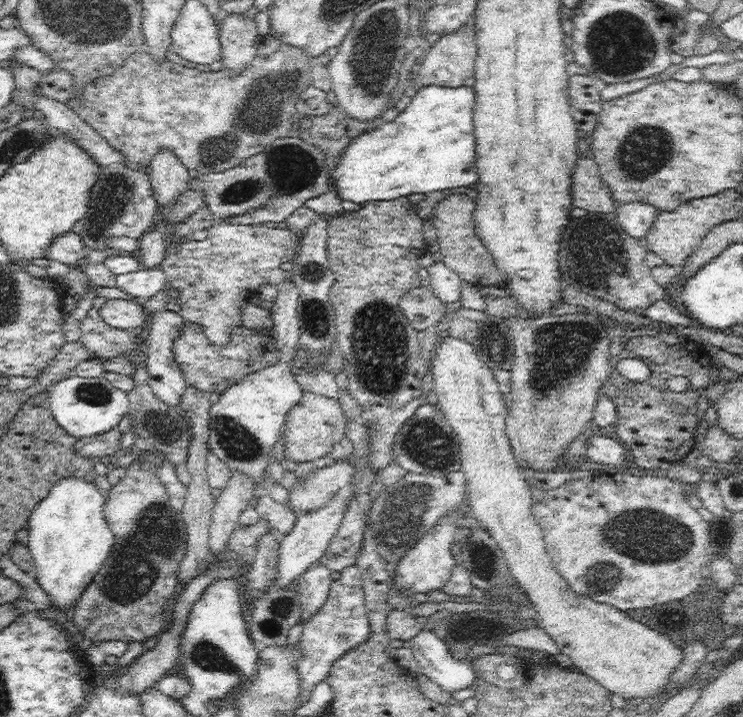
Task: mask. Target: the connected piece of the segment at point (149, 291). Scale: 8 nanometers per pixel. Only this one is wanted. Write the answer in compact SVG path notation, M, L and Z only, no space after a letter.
M142 268L136 272L116 276L117 287L136 298L152 298L166 288L167 276L162 269Z

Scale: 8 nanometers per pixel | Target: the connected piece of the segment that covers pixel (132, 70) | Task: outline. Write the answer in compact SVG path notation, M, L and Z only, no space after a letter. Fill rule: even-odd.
M284 44L267 57L256 55L236 76L229 72L229 68L203 72L176 64L175 60L168 58L155 60L144 48L127 58L110 76L96 78L82 86L82 94L70 96L65 104L70 105L82 120L124 156L122 165L142 170L151 164L160 150L168 148L188 170L207 175L234 168L264 151L265 146L277 138L291 136L297 98L311 84L310 66L313 63L314 60L301 48Z

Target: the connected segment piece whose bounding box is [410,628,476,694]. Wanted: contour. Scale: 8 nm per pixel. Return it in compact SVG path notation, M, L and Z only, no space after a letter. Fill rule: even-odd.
M423 628L414 636L410 649L420 672L448 694L468 688L476 680L470 659L454 659L448 651L448 646L432 629Z

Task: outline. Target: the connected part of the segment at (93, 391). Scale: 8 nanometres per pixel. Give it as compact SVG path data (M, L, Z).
M72 374L50 387L49 406L53 418L66 433L76 439L108 433L116 429L124 416L129 415L127 394L106 381L106 378L82 378Z

